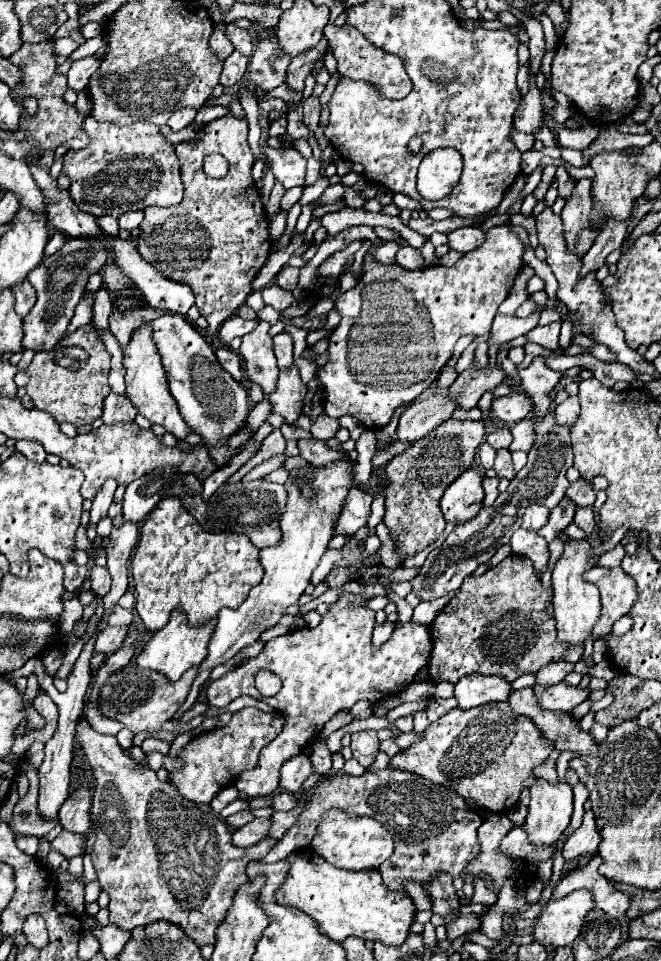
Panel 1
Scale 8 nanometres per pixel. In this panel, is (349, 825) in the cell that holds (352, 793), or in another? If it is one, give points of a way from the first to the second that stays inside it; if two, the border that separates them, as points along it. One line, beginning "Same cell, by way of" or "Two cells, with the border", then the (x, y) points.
Two cells, with the border (313, 840), (324, 814), (333, 809), (343, 810), (347, 812), (347, 815), (373, 818), (382, 824), (388, 832)

